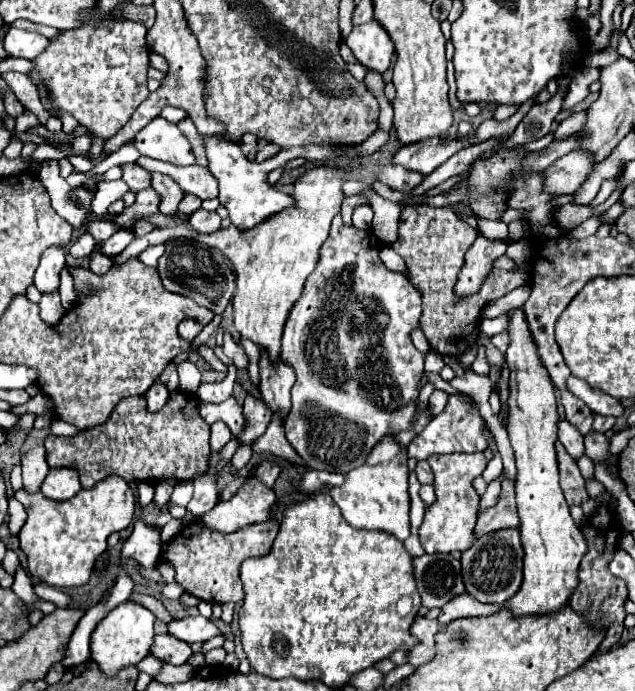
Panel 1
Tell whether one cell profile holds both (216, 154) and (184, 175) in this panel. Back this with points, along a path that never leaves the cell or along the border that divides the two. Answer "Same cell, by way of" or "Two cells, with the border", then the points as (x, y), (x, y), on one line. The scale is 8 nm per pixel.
Two cells, with the border (208, 167), (211, 171), (211, 174), (213, 174), (213, 176), (216, 178), (216, 181), (218, 182), (218, 198)

